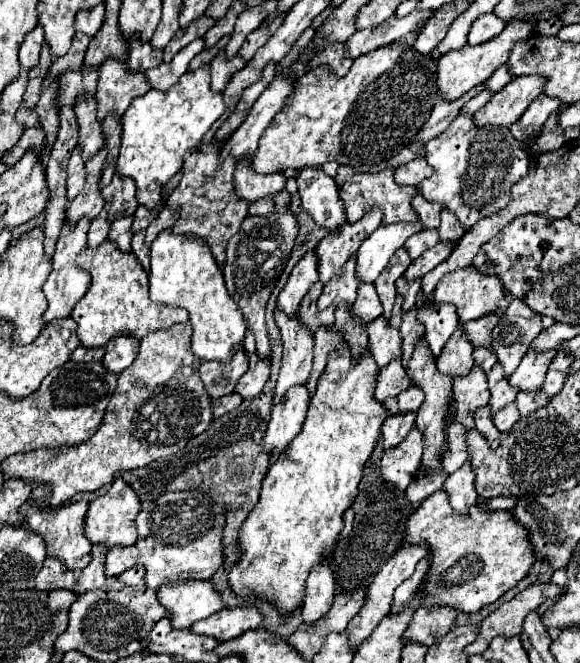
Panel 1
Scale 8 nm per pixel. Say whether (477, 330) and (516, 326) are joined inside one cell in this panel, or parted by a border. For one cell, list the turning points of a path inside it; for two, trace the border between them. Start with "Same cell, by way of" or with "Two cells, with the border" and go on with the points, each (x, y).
Two cells, with the border (490, 347), (492, 342), (493, 328), (498, 324), (498, 321), (501, 319), (501, 316)

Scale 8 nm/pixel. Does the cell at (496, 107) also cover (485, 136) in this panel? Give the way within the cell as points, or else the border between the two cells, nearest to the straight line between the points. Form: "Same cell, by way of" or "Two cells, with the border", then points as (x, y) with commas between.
Two cells, with the border (472, 116), (473, 126), (476, 127), (494, 126), (499, 128), (510, 128)

